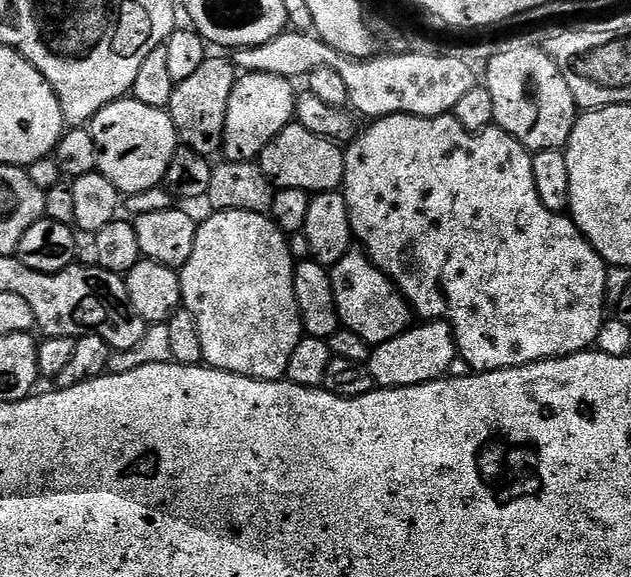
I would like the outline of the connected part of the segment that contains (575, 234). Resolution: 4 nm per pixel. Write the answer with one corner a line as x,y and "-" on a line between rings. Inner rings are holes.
399,111
397,113
387,113
385,117
377,118
370,126
355,139
349,146
345,146
344,152
346,154
346,175
344,178
344,192
346,201
350,205
350,212
355,222
359,221
361,217
366,217
366,221
370,221
370,225
374,225
374,233
382,233
382,237
386,237
386,233
390,233
390,237
386,237
386,241
394,241
394,245
402,245
402,253
414,253
414,265
434,265
434,273
442,273
442,289
446,289
446,293
450,293
450,302
445,305
444,309
448,314
449,320
452,322
454,331
454,340
458,342
459,354
464,358
467,357
471,361
473,368
478,371
485,371
491,367
502,367
507,363
513,362
515,359
538,359
543,356
553,345
559,345
559,350
570,351
583,341
583,346
590,347
597,342
600,331
602,330
602,323
608,316
606,310
606,301
608,302
608,294
606,292
606,274
608,272
607,258
601,256
597,249
591,245
590,241
582,233
574,223
573,216
567,215
565,212
553,213
551,206
544,200
540,186
538,184
538,174
534,172
534,159
531,150
527,149
521,141
518,140
514,134
501,127
487,127
484,129
466,129
465,126
458,121
457,116
454,115
423,115
421,113
411,113
409,111

